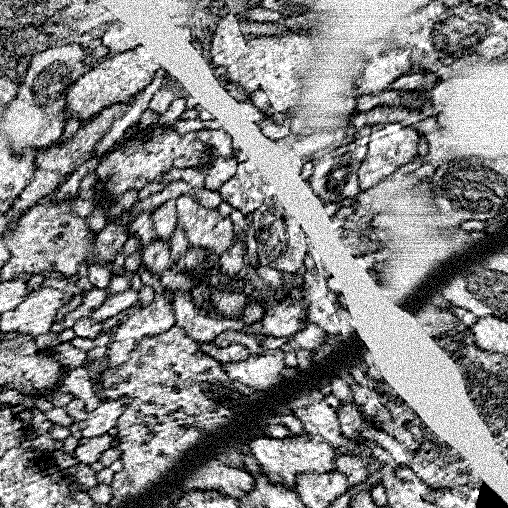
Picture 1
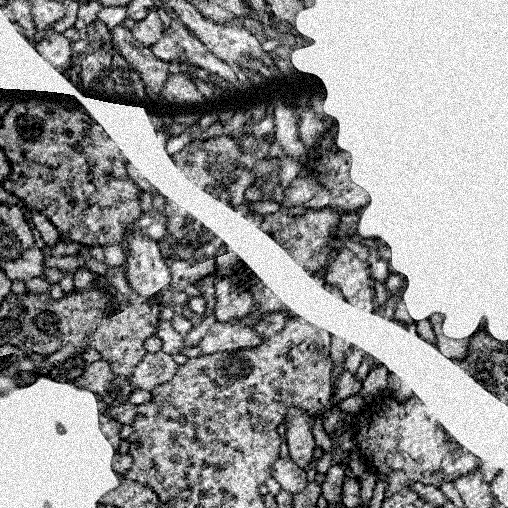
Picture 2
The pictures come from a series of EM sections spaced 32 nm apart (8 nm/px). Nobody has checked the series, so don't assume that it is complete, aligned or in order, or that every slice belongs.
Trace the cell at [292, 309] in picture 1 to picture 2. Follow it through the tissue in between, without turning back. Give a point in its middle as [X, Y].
[147, 275]

